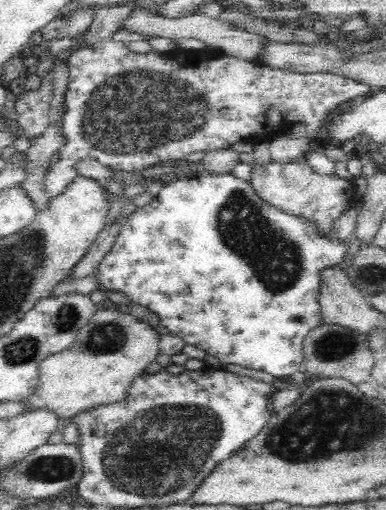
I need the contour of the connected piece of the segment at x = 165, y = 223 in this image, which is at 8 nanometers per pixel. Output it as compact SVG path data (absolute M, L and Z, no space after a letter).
M199 169L192 176L186 178L167 179L163 181L163 188L152 197L149 204L138 210L134 218L120 231L111 251L102 258L96 270L96 277L102 288L110 292L122 292L131 300L132 304L146 306L159 316L159 322L168 328L169 332L179 335L185 344L192 344L201 348L209 357L217 357L224 365L235 364L241 367L264 371L278 378L291 376L297 371L305 370L302 342L312 328L321 323L321 308L319 298L321 293L321 274L332 267L344 268L358 249L355 237L348 236L345 240L332 236L330 231L320 229L314 221L302 215L288 214L285 210L272 206L262 198L250 184L250 181L237 178L231 172L216 174L210 170Z

